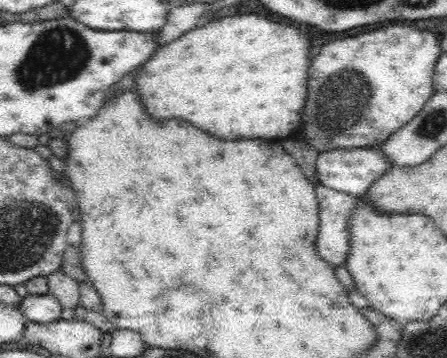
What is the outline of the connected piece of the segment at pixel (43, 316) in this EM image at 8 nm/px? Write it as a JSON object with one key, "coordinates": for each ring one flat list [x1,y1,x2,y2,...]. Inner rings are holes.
{"coordinates":[[48,294,40,296,28,295,22,299,18,308,22,316,28,321,43,324,60,319,63,309,60,302]]}

